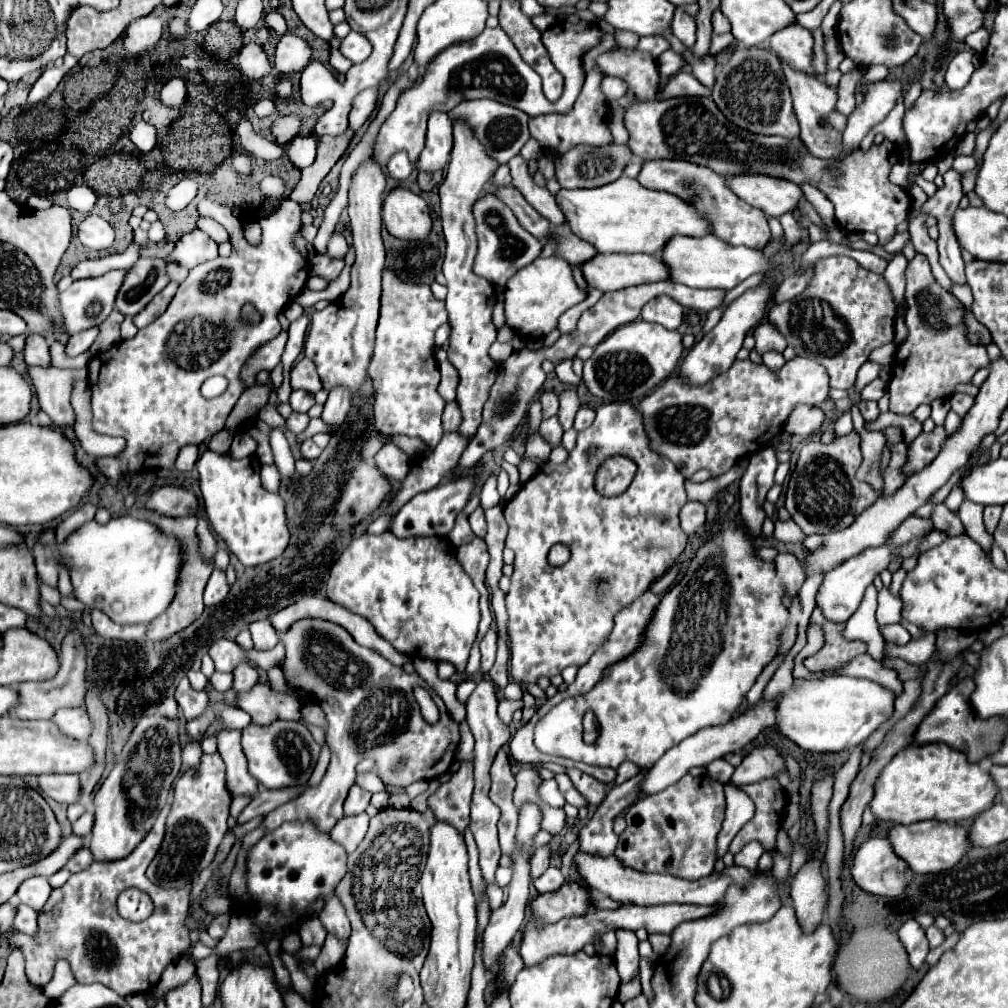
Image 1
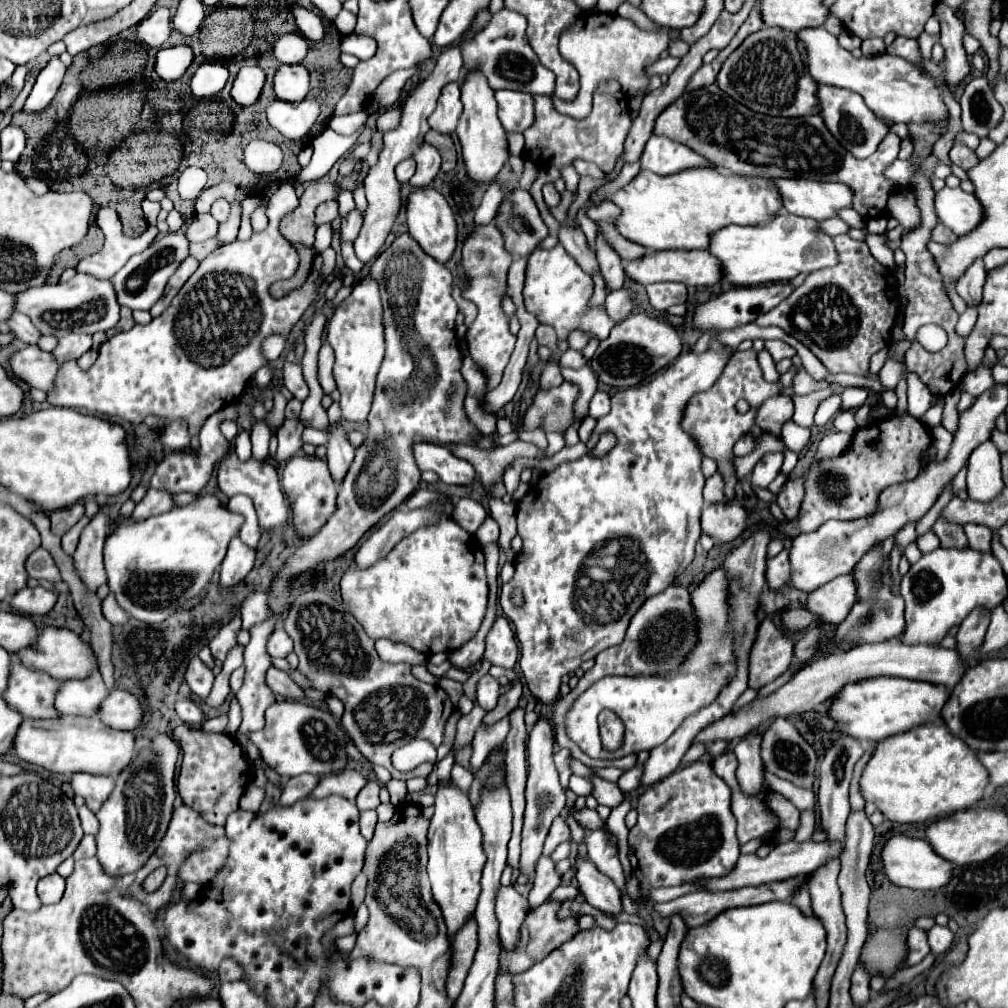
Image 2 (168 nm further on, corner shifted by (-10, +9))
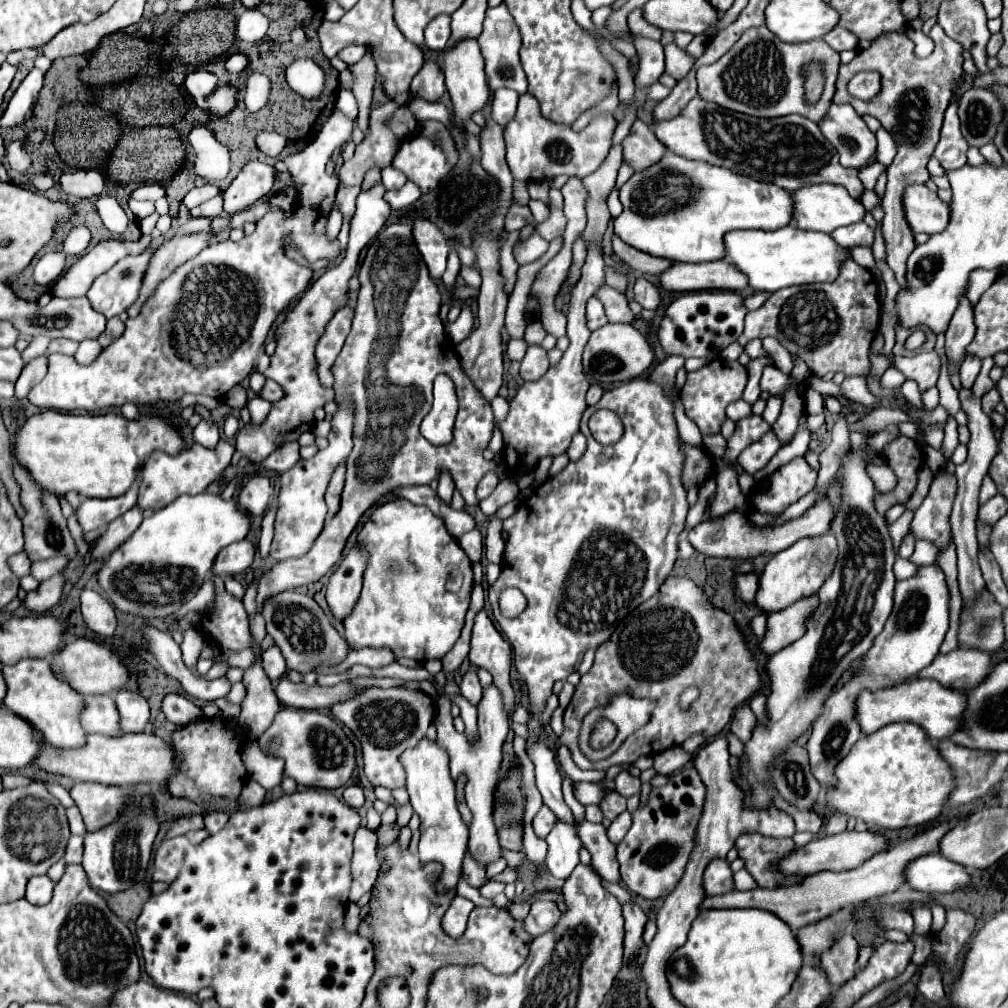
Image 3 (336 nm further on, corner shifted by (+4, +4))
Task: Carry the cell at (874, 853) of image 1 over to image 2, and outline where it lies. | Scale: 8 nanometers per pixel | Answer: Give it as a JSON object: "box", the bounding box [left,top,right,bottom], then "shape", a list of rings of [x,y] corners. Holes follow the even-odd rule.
{"box":[882,834,952,890],"shape":[[[896,834],[884,844],[882,866],[884,866],[884,874],[888,876],[890,882],[894,882],[896,886],[906,886],[906,888],[914,888],[914,890],[940,888],[950,880],[950,872],[952,872],[952,864],[948,860],[942,860],[926,840],[908,838],[904,834]]]}

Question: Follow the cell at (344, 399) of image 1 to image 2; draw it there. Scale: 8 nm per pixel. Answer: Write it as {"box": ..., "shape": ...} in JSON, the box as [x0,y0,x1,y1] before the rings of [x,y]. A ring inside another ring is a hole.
{"box":[328,422,354,482],"shape":[[[340,422],[332,424],[328,432],[328,468],[336,482],[342,482],[352,460],[354,460],[354,446],[348,442]]]}

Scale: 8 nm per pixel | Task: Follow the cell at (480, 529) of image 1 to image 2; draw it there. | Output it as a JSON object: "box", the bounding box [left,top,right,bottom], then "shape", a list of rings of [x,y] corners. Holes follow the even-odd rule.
{"box":[476,514,498,546],"shape":[[[488,514],[488,516],[486,516],[486,520],[482,522],[482,526],[478,528],[476,538],[478,538],[478,542],[480,542],[482,546],[498,540],[498,522],[496,522],[490,514]]]}

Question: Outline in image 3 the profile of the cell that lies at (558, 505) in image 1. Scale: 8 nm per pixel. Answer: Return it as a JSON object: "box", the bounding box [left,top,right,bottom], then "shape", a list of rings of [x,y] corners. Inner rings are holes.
{"box":[488,377,689,745],"shape":[[[642,377],[606,391],[594,407],[586,409],[580,427],[588,439],[584,457],[550,477],[532,493],[532,497],[520,501],[518,511],[504,521],[508,541],[502,559],[502,573],[488,589],[494,617],[512,645],[514,665],[520,679],[526,683],[530,697],[530,739],[526,745],[538,741],[538,721],[546,699],[552,695],[552,685],[574,673],[586,649],[596,649],[610,639],[620,617],[624,619],[644,599],[656,595],[664,579],[670,575],[676,561],[678,535],[684,531],[689,510],[686,491],[680,481],[684,455],[678,445],[674,405],[662,385]],[[602,407],[618,413],[624,421],[624,437],[610,447],[596,445],[596,439],[588,433],[590,415]],[[506,587],[518,587],[528,599],[528,607],[514,619],[502,617],[498,609],[500,593]]]}

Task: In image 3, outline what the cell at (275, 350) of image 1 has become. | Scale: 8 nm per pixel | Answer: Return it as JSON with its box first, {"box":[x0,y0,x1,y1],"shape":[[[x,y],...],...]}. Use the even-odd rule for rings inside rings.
{"box":[138,440,235,511],"shape":[[[220,440],[214,449],[206,449],[202,445],[192,445],[188,451],[182,451],[178,457],[170,457],[166,453],[154,453],[144,469],[142,469],[142,483],[138,491],[138,507],[158,511],[160,507],[172,503],[182,493],[198,495],[206,491],[206,487],[216,481],[222,471],[230,465],[235,446],[228,441]]]}

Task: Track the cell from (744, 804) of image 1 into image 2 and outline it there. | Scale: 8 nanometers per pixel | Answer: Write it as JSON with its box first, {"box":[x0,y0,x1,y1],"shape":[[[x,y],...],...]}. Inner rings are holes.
{"box":[734,734,766,796],"shape":[[[750,734],[750,736],[742,738],[736,744],[734,754],[738,758],[736,778],[738,778],[742,794],[758,796],[766,784],[764,766],[762,766],[762,758],[760,758],[760,736]]]}

